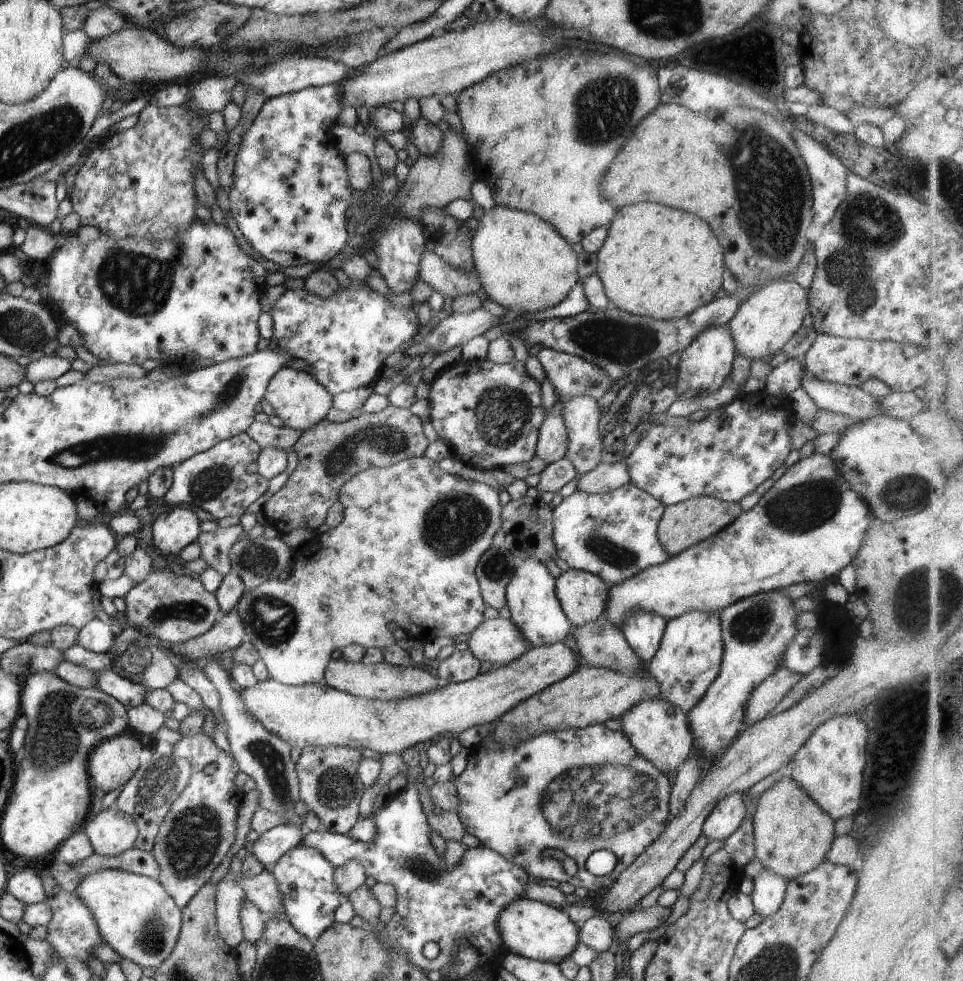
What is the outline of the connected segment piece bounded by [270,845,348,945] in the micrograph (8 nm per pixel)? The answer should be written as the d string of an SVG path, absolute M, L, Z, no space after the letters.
M297 845L288 849L270 871L277 880L285 914L290 924L314 945L318 937L335 922L334 911L338 905L348 900L348 897L342 896L337 891L333 879L335 866L330 864L318 850Z

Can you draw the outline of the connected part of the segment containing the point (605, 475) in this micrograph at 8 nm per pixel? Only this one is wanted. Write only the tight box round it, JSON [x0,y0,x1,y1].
[577,461,631,495]

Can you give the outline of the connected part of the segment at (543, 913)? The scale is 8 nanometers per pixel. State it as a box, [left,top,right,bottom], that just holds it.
[497,897,579,964]

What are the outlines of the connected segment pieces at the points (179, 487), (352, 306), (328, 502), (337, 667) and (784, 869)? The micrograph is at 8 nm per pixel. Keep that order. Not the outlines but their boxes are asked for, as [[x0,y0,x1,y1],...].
[[163,433,269,520],[271,281,420,396],[262,404,428,535],[322,658,446,701],[753,771,835,880]]

